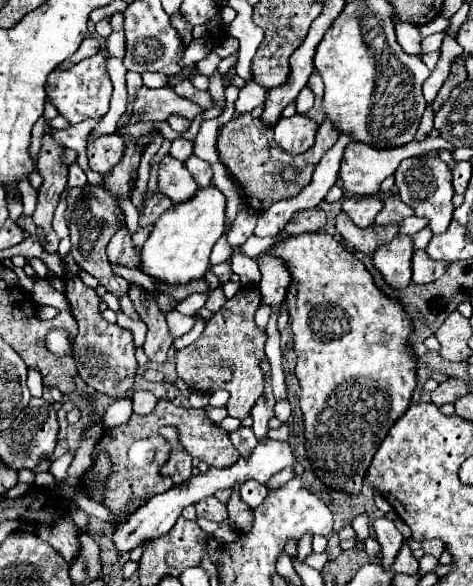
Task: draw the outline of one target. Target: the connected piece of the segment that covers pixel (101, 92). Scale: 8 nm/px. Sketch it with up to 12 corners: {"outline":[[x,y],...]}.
{"outline":[[104,55],[54,69],[46,97],[70,125],[104,117]]}

